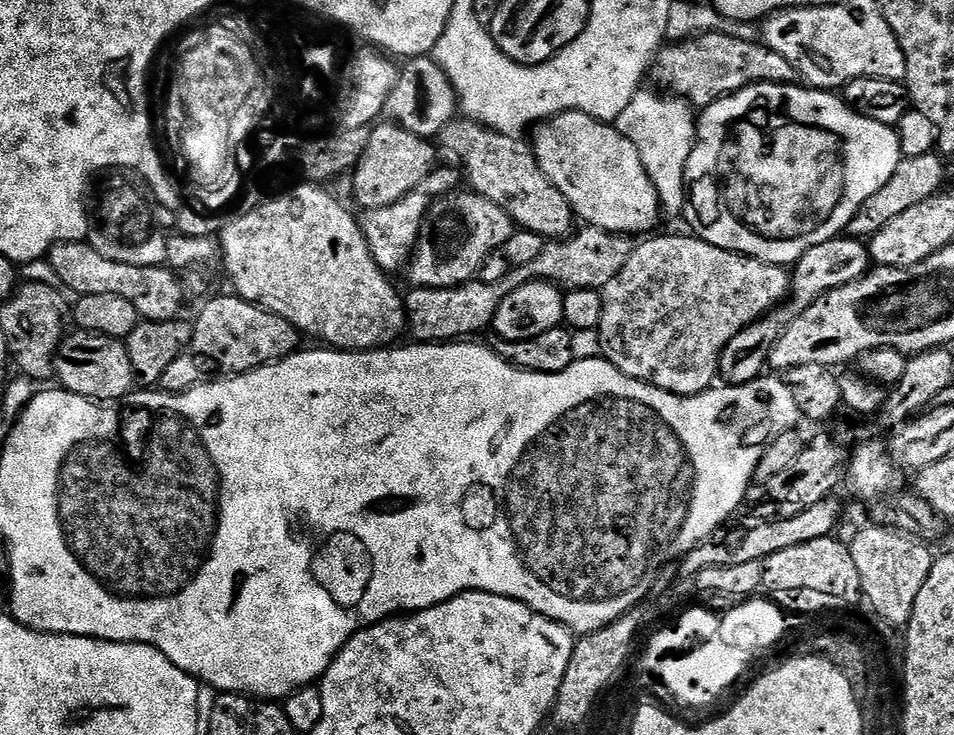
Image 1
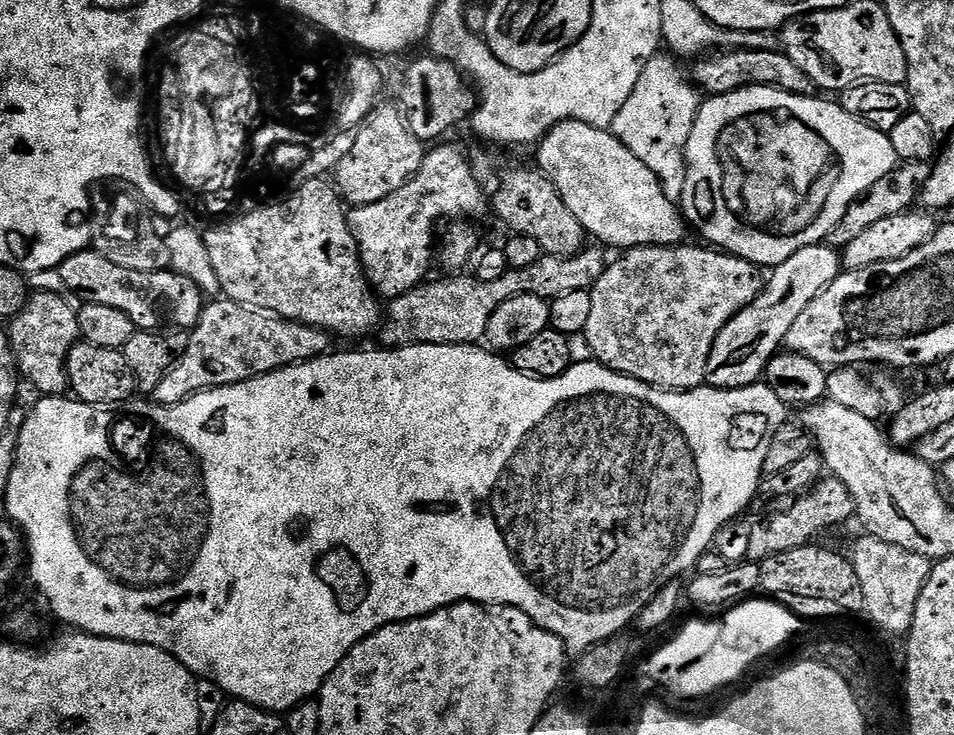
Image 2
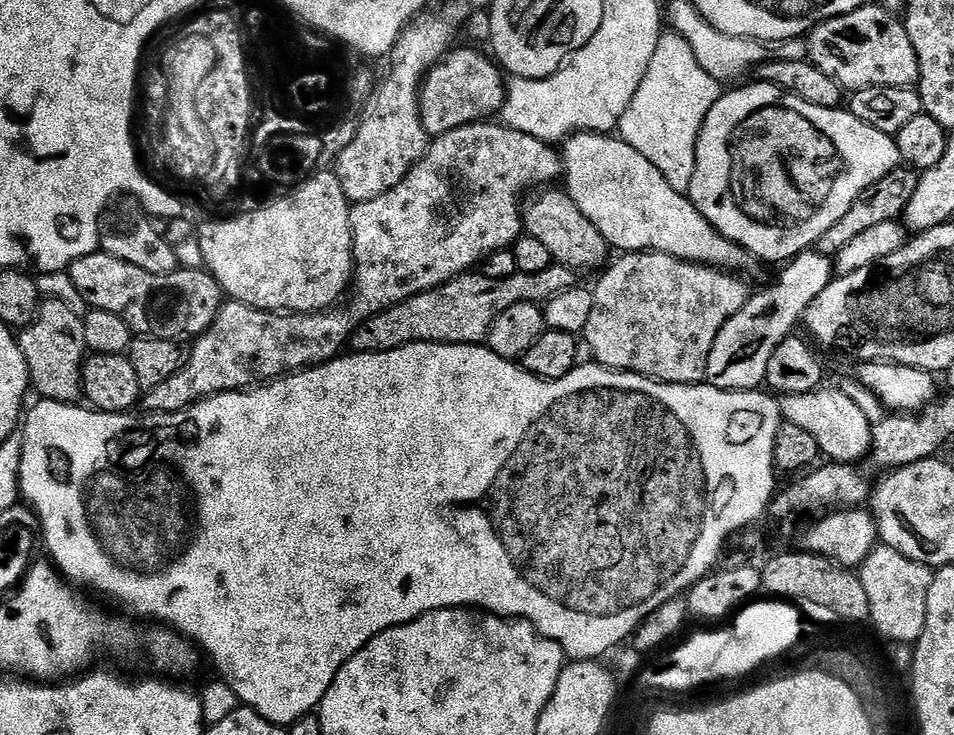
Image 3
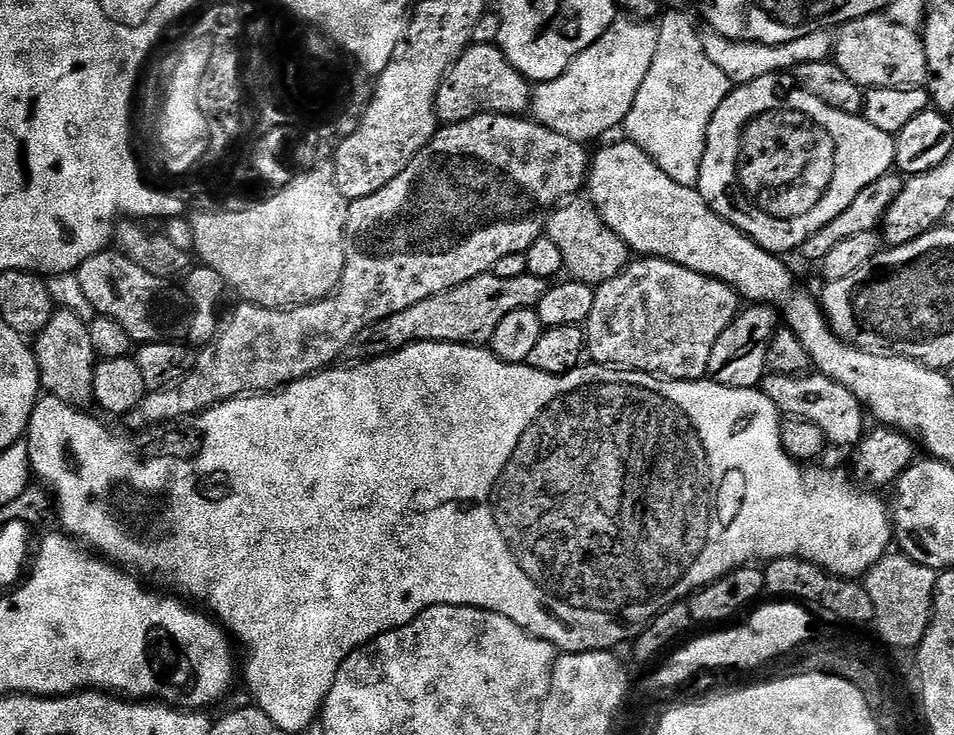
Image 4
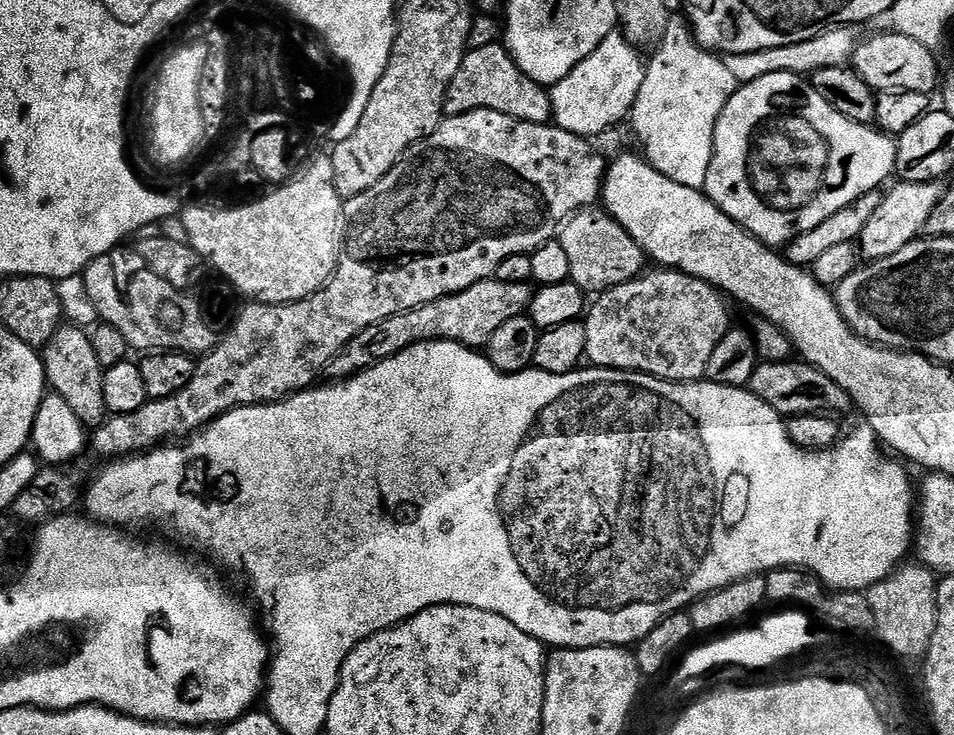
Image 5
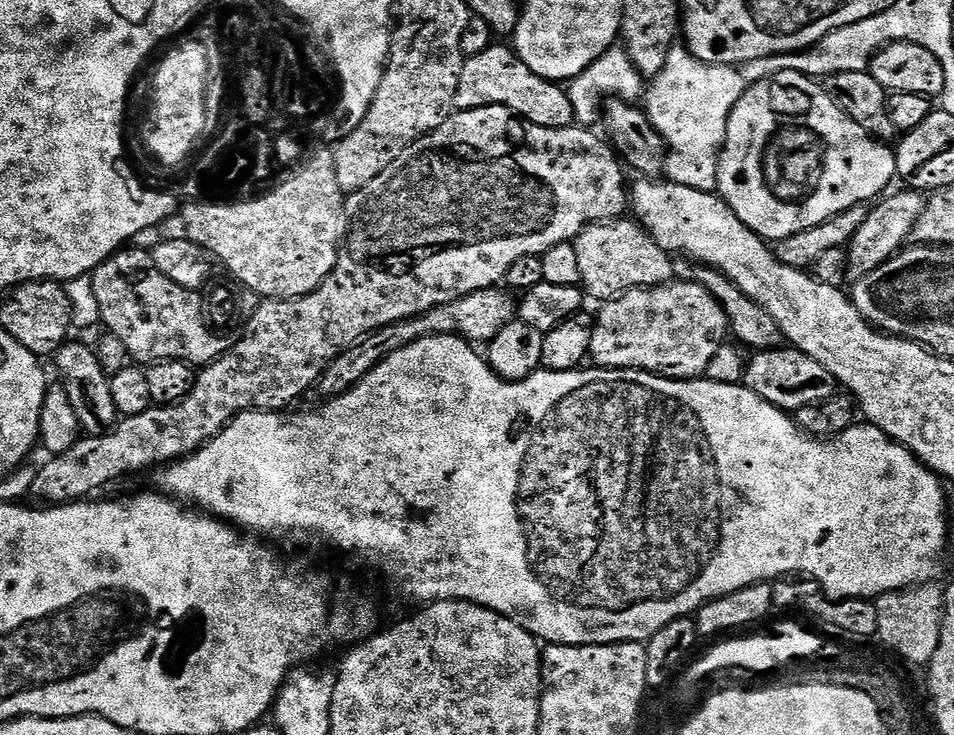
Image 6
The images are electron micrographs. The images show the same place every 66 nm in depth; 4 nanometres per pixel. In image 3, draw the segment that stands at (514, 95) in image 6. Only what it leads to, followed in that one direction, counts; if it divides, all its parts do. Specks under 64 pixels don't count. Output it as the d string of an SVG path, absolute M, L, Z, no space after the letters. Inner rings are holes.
M472 48L449 51L425 76L420 91L420 117L431 137L448 133L464 125L487 121L503 109L507 96L503 71L491 55L483 56Z

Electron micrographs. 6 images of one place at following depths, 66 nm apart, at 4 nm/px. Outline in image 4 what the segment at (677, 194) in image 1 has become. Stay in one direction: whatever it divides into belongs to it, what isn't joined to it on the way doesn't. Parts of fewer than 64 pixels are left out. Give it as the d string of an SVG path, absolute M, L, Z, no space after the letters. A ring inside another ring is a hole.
M668 12L662 16L650 70L622 128L628 131L627 139L644 149L674 182L692 186L700 178L710 122L734 85L710 58L706 58L701 33L696 33L686 13Z

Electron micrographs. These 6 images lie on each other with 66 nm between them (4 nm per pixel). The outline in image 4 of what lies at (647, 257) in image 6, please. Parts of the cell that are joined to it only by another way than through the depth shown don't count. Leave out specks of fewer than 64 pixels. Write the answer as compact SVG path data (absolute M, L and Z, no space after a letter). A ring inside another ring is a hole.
M572 198L564 204L552 217L546 220L546 235L562 250L564 267L567 275L584 284L599 286L624 271L630 263L628 243L607 224L595 204L587 199Z

